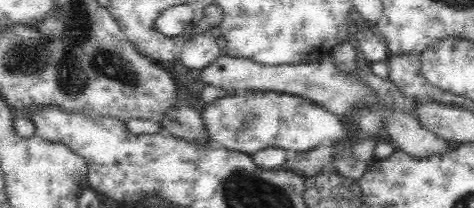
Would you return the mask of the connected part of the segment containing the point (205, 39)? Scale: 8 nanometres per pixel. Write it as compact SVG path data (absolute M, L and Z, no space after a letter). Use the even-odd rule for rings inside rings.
M199 34L190 40L184 39L180 61L188 69L201 71L221 56L221 50L217 39L209 34Z

